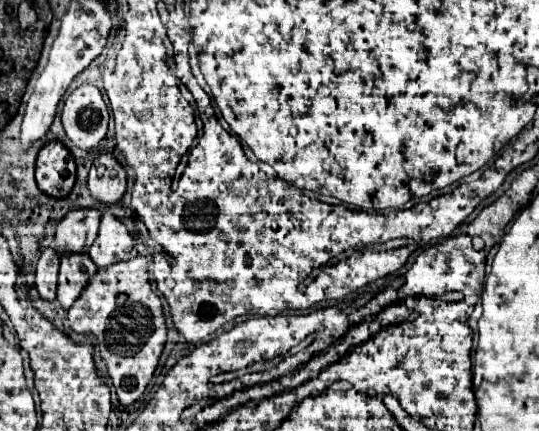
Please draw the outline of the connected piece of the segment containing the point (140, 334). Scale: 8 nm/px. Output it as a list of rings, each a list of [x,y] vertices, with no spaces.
[[[136,256],[132,260],[98,268],[88,280],[86,290],[78,296],[78,302],[70,306],[68,320],[74,332],[92,336],[102,344],[98,350],[106,350],[108,376],[112,378],[120,404],[134,404],[150,384],[166,342],[164,310],[160,298],[150,286],[148,260]]]

